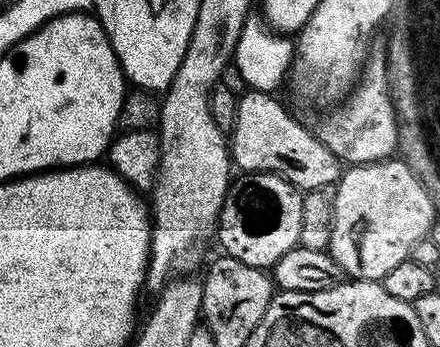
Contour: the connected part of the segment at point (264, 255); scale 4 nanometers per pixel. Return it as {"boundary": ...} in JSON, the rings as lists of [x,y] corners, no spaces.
{"boundary":[[[246,172],[237,175],[228,186],[220,211],[215,239],[220,240],[223,255],[238,258],[246,266],[275,269],[276,263],[300,242],[304,192],[277,172]]]}

